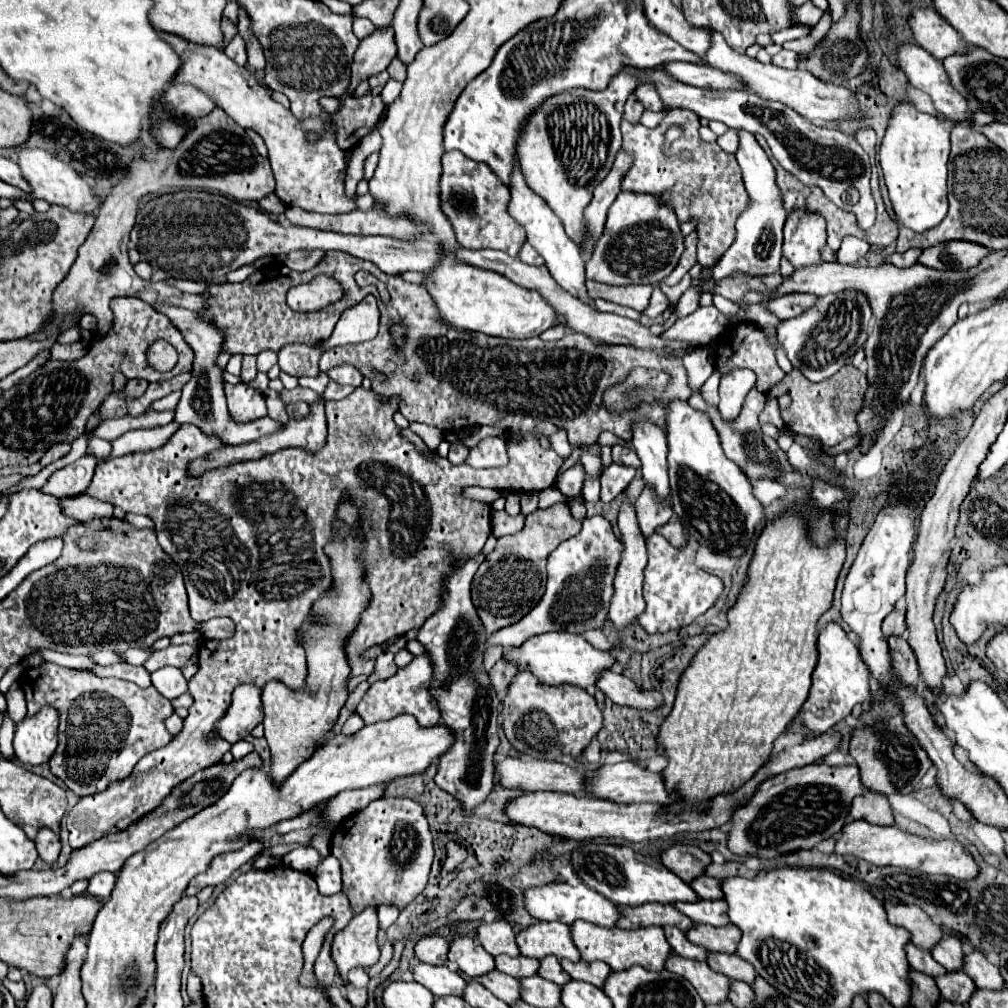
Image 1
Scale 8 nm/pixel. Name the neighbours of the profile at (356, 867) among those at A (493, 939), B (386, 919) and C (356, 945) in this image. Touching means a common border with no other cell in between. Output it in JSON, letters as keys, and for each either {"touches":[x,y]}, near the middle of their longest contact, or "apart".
{"A":"apart","B":{"touches":[389,905]},"C":{"touches":[365,909]}}

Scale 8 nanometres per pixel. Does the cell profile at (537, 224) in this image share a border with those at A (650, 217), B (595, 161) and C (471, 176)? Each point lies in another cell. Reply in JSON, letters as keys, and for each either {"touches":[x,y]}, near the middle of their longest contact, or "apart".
{"A":{"touches":[584,269]},"B":{"touches":[546,203]},"C":{"touches":[512,216]}}

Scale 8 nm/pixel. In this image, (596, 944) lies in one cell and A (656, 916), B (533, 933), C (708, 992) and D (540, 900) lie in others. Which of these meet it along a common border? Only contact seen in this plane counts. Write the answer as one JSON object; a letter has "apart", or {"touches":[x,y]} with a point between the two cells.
{"A":{"touches":[639,928]},"B":{"touches":[574,943]},"C":{"touches":[667,959]},"D":{"touches":[593,923]}}

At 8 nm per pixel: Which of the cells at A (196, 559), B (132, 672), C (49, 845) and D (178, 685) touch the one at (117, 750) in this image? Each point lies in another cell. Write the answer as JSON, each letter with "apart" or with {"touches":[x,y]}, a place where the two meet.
{"A":{"touches":[130,772]},"B":{"touches":[119,678]},"C":"apart","D":{"touches":[161,693]}}

